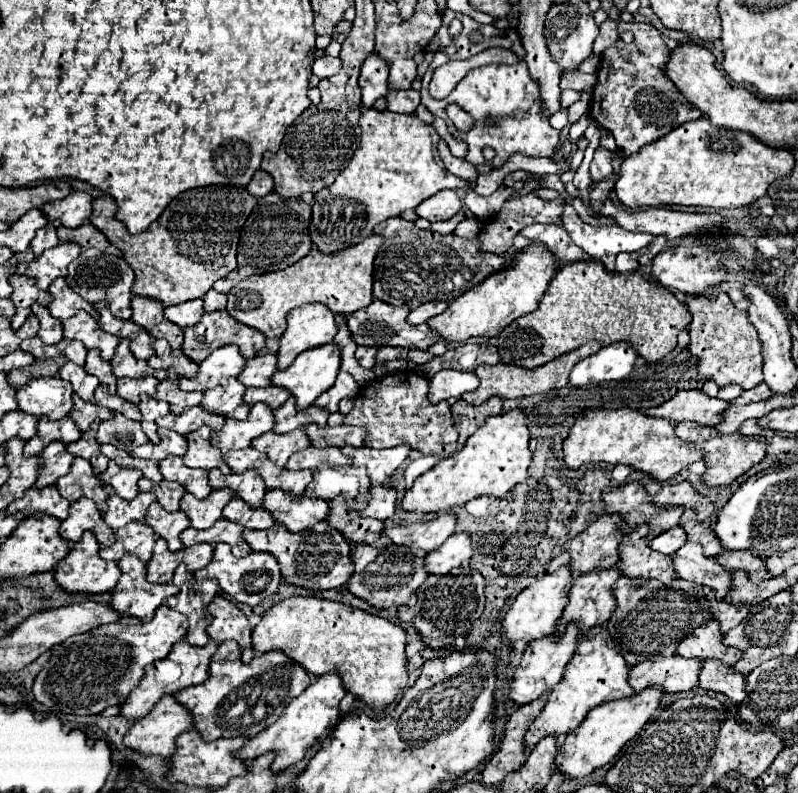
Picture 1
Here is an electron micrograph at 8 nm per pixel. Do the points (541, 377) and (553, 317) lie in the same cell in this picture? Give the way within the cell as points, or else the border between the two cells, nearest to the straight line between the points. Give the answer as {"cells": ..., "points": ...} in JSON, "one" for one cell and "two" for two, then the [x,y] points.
{"cells":"two","points":[[516,365],[517,367],[534,369],[545,365],[545,363],[550,363],[557,357],[575,349]]}

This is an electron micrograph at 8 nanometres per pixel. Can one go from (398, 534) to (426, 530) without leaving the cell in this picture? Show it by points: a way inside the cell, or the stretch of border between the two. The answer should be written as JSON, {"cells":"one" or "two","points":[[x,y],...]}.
{"cells":"one","points":[[412,528]]}

